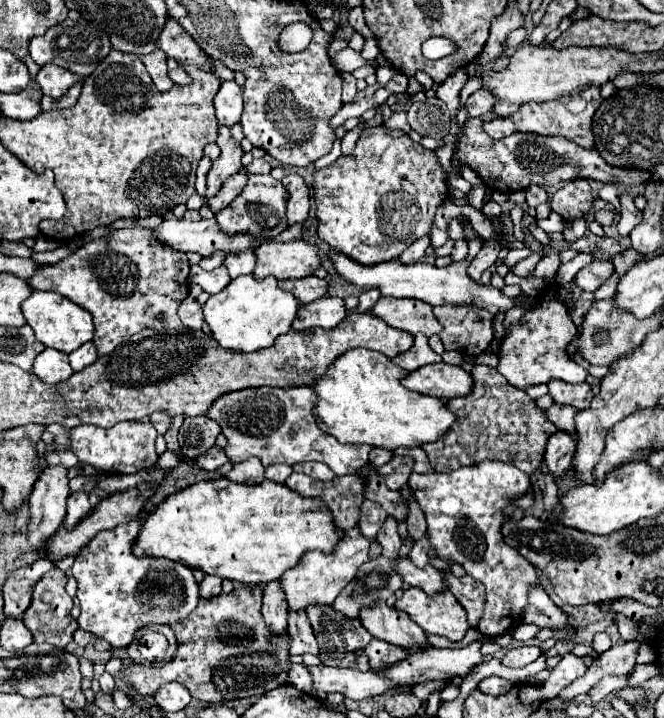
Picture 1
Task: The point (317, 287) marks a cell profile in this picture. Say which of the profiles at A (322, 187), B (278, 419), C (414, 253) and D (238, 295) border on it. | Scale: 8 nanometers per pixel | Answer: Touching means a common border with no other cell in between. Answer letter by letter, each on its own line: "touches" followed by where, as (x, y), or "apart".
A: apart
B: apart
C: apart
D: touches (289, 291)

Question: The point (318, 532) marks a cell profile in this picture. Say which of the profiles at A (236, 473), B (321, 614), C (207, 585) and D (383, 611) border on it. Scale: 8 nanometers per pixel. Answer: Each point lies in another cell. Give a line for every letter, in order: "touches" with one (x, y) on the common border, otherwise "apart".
A: touches (243, 482)
B: apart
C: touches (216, 576)
D: apart

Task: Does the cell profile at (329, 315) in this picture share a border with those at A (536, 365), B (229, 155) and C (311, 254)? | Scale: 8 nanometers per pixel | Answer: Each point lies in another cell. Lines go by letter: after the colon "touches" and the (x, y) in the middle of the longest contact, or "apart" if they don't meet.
A: apart
B: apart
C: apart

